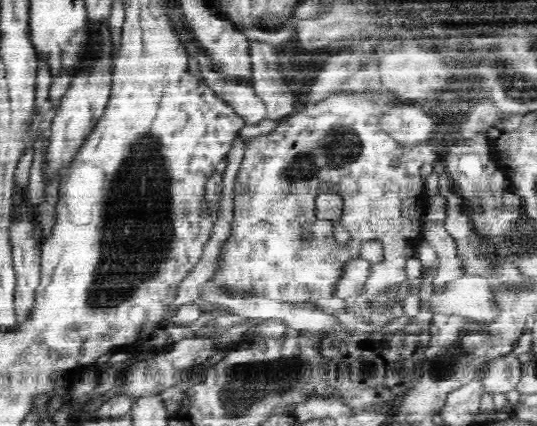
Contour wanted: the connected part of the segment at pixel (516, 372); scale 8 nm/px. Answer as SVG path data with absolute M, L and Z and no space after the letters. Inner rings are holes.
M514 354L496 358L488 363L481 375L480 390L483 394L505 394L514 390L521 376L521 362Z

